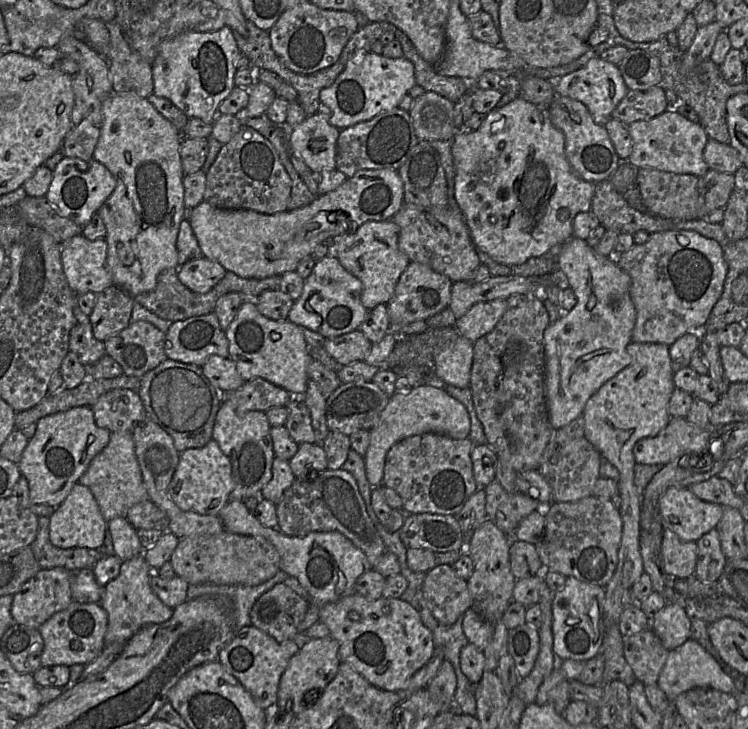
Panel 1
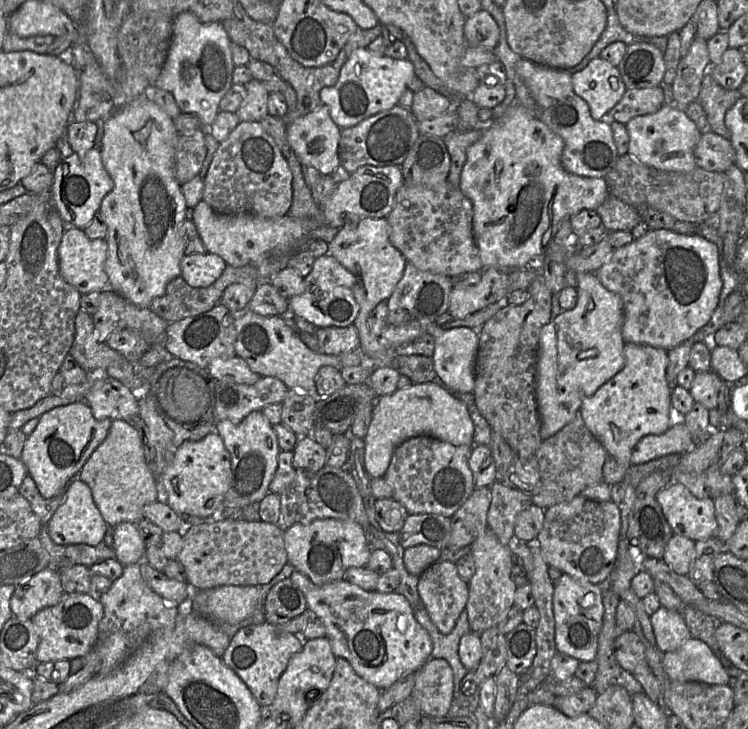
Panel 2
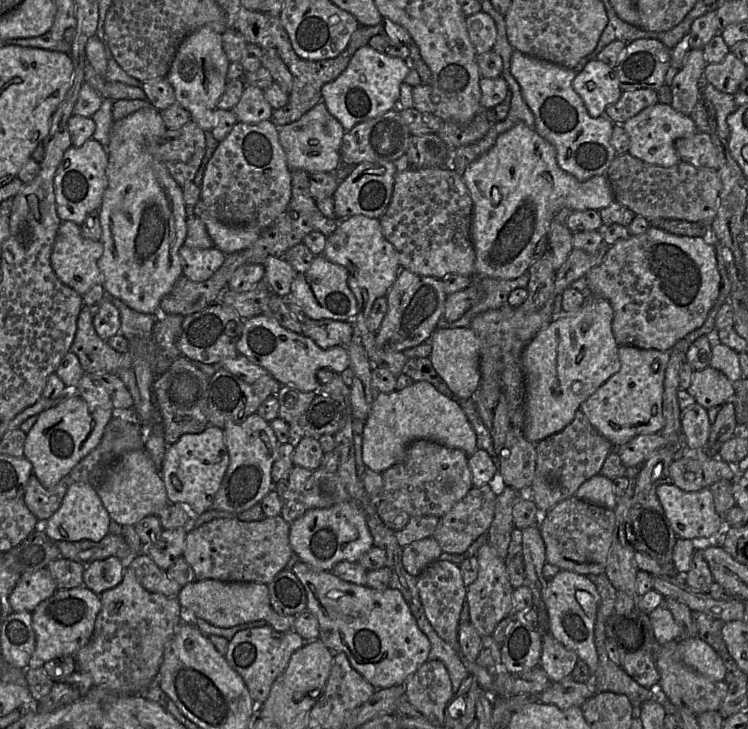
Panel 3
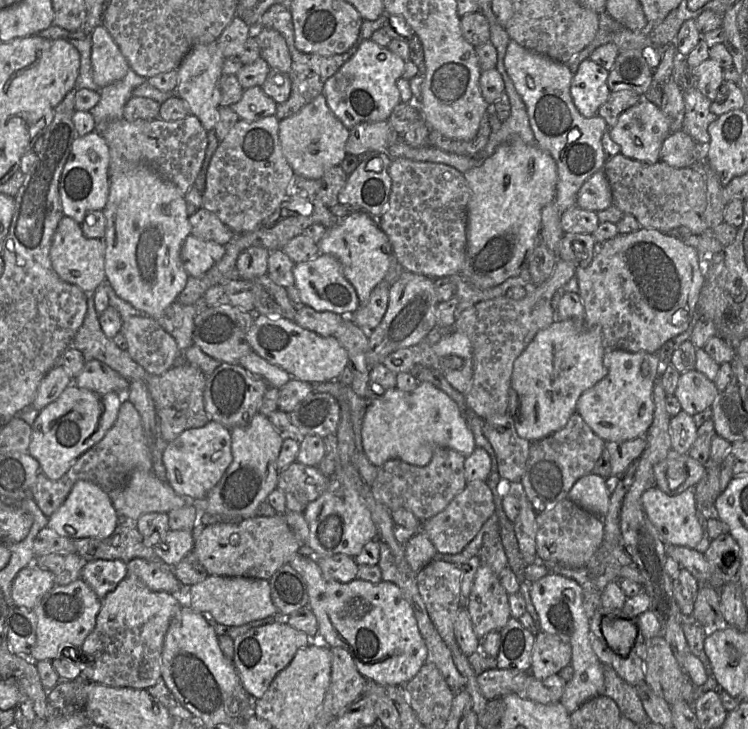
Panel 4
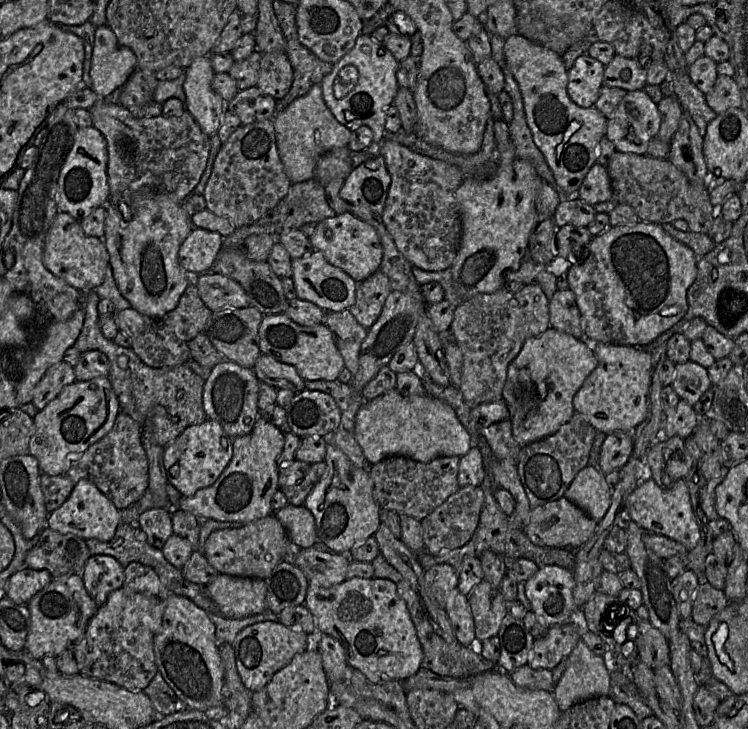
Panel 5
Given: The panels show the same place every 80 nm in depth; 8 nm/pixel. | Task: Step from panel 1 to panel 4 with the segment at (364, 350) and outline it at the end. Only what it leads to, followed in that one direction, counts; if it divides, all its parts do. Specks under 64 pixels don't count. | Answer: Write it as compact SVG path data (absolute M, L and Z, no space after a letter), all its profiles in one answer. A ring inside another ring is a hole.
M304 305L296 311L293 321L304 329L326 337L335 336L337 329L344 321L344 316L331 311L316 311Z

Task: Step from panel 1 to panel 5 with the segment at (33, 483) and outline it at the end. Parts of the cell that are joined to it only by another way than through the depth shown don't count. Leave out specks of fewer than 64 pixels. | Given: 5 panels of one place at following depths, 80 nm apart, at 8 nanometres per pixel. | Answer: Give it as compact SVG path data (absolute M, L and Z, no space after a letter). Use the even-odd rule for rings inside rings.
M108 377L74 381L33 418L29 454L36 457L40 474L57 476L66 472L72 461L90 445L105 436L120 413L120 404Z

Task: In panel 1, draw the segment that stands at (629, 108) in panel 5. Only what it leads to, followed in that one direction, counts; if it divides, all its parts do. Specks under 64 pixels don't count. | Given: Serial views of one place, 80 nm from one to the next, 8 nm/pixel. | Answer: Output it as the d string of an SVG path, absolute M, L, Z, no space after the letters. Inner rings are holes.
M666 110L649 119L628 125L632 151L628 161L637 168L653 168L677 174L701 177L710 169L704 160L704 148L709 139L700 123L693 123L677 111Z

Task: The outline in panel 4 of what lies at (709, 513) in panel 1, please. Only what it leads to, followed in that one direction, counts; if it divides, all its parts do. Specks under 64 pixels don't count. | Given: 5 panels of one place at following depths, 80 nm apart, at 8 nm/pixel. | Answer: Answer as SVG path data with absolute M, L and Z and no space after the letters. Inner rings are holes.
M655 485L643 493L641 501L646 515L665 543L689 548L701 546L701 540L705 533L697 515L694 488L688 488L681 493L670 495Z

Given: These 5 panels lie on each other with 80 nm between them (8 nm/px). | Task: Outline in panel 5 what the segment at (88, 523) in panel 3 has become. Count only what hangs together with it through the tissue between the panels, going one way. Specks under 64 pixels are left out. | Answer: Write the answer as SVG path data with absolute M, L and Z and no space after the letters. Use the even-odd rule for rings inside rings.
M80 479L68 499L58 509L49 513L47 526L61 534L74 534L84 540L96 539L106 542L115 535L121 522L120 512L95 484L87 479Z

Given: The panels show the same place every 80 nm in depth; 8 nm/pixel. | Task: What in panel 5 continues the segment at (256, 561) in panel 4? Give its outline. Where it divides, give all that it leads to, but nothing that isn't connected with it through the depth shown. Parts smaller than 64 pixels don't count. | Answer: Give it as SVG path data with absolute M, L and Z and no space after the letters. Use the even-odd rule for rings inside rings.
M268 515L240 528L213 531L203 547L203 554L218 573L266 579L284 559L290 537L275 515Z

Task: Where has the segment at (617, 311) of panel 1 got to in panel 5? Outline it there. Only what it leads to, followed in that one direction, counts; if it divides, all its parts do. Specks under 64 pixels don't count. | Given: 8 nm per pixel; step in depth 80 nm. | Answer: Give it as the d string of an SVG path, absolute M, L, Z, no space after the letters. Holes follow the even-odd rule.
M553 327L529 337L509 364L503 387L514 439L525 446L556 433L576 412L574 395L597 364L592 344L585 338L576 338Z

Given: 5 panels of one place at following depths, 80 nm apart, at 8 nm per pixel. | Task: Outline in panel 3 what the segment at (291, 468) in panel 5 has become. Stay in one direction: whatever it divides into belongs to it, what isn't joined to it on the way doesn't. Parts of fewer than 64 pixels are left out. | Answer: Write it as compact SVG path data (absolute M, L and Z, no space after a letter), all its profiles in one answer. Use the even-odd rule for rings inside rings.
M294 466L286 478L275 484L274 490L281 499L281 516L290 524L311 509L328 508L344 501L353 500L339 474L328 472L322 467L306 469Z

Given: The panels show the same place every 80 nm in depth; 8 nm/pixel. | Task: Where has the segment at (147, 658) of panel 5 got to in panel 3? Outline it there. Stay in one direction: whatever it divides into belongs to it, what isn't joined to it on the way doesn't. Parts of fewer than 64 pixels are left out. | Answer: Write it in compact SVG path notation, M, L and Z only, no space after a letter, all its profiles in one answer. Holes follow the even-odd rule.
M128 567L122 581L99 597L102 606L93 634L76 653L78 669L89 674L95 686L111 692L142 694L153 683L158 683L165 648L183 622L185 611L178 597L166 597L144 588Z

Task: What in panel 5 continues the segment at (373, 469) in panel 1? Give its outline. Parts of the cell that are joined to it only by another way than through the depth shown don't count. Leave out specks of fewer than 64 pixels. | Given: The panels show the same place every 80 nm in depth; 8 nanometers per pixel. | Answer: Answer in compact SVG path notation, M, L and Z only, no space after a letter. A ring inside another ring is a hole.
M397 389L365 400L356 415L354 436L370 464L396 455L427 463L438 457L462 457L472 447L470 433L449 404L427 393L405 396Z

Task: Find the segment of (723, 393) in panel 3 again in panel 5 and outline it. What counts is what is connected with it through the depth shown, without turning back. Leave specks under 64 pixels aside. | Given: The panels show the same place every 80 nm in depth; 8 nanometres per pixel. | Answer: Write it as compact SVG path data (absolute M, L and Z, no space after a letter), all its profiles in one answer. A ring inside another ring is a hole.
M688 360L684 363L675 364L672 386L680 399L694 406L713 385L708 370L698 363Z

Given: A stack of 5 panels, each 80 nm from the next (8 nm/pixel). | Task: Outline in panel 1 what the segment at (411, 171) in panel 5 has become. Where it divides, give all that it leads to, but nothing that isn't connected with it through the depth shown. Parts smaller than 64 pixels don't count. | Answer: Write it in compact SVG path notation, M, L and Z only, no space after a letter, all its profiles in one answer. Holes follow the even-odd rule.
M403 203L392 220L399 226L398 245L411 262L420 262L449 277L453 282L470 281L482 263L461 209L422 208Z

